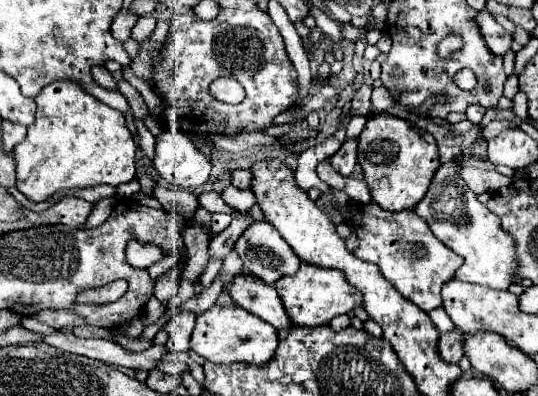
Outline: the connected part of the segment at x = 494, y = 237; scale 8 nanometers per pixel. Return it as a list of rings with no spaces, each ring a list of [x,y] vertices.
[[[460,155],[448,159],[446,163],[440,163],[426,195],[416,205],[416,213],[426,219],[432,233],[444,245],[464,257],[464,265],[458,267],[456,279],[484,285],[490,289],[508,289],[516,271],[516,253],[512,237],[502,231],[500,219],[476,199],[476,193],[468,189],[466,181],[460,175],[462,163],[458,159]]]

